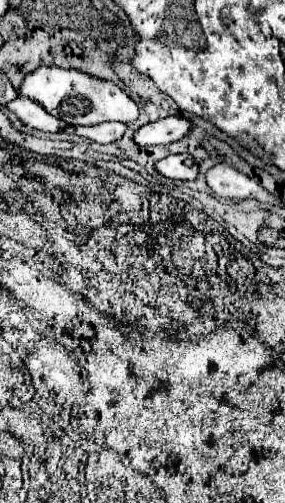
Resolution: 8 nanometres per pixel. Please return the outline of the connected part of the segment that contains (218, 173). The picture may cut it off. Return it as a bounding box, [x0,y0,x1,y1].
[207,165,269,201]

